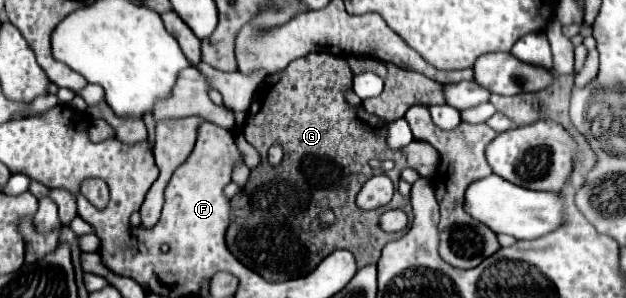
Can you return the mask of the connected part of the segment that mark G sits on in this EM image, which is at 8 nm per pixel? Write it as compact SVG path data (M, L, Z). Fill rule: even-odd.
M313 52L313 54L307 54L307 56L303 56L303 58L293 60L281 74L269 76L269 78L261 84L261 88L255 92L253 104L251 104L251 108L249 108L249 112L247 112L247 122L245 122L243 134L245 134L245 140L247 140L251 146L255 146L255 150L259 152L261 164L251 170L249 182L239 190L237 196L231 198L231 206L233 206L233 212L231 212L231 214L233 214L233 218L229 218L229 230L225 232L225 244L229 246L229 250L233 252L235 258L241 258L241 264L245 264L249 270L255 270L255 272L257 272L259 276L263 276L265 280L283 282L283 280L291 280L291 278L301 278L301 276L309 274L325 256L329 256L329 254L335 252L335 250L349 250L349 252L355 256L357 268L363 268L365 264L375 264L375 262L379 260L379 256L381 256L383 246L385 246L387 242L391 242L391 240L399 240L399 238L407 232L407 228L401 230L401 232L393 232L393 234L383 232L383 230L379 228L379 216L381 216L385 210L403 210L403 212L411 218L409 198L405 198L401 192L397 192L397 182L399 182L401 170L403 170L403 168L415 168L419 174L428 174L430 178L435 174L435 170L437 170L439 152L437 152L435 148L431 148L427 142L413 140L409 146L405 146L405 148L401 148L401 150L395 150L395 152L387 148L387 142L385 142L385 138L387 138L387 122L381 120L381 118L377 118L377 116L373 116L373 114L367 114L367 112L363 110L363 106L355 106L355 108L353 108L353 106L347 104L345 92L351 88L351 80L353 80L353 74L351 74L351 68L349 68L349 64L347 64L345 58L333 56L333 54L325 54L325 52ZM275 142L281 144L281 148L283 148L283 160L281 160L279 166L271 166L271 164L267 162L267 150L269 150L271 144L275 144ZM373 158L377 158L377 160L387 160L387 158L391 158L391 160L395 162L395 168L389 170L389 172L385 172L385 170L381 170L381 168L371 168L371 166L369 166L369 160L373 160ZM377 174L387 174L387 176L393 180L393 184L395 184L393 200L391 200L389 204L377 208L377 210L361 210L361 208L357 208L357 206L355 206L355 196L357 196L357 192L361 190L361 186L363 186L369 178L373 178L373 176L377 176ZM321 210L333 210L333 212L337 214L337 222L333 222L333 226L321 226L321 220L319 220Z

